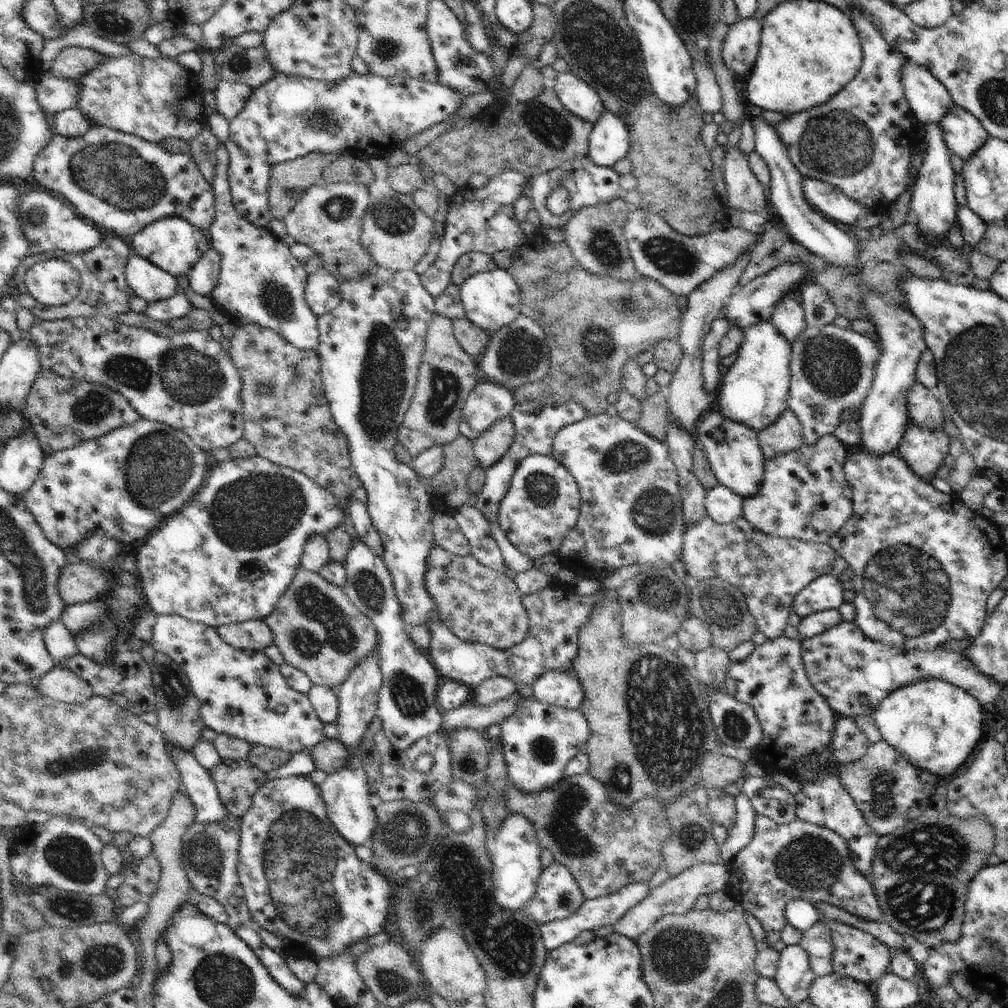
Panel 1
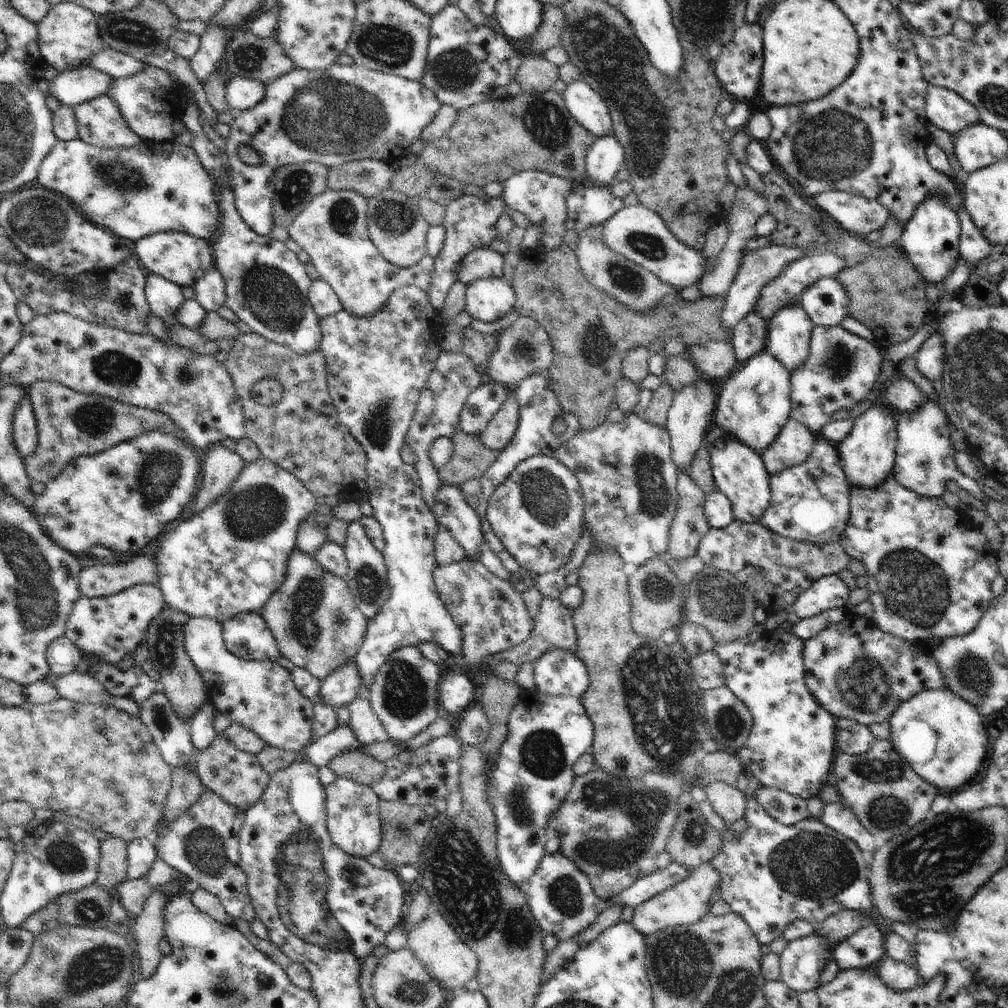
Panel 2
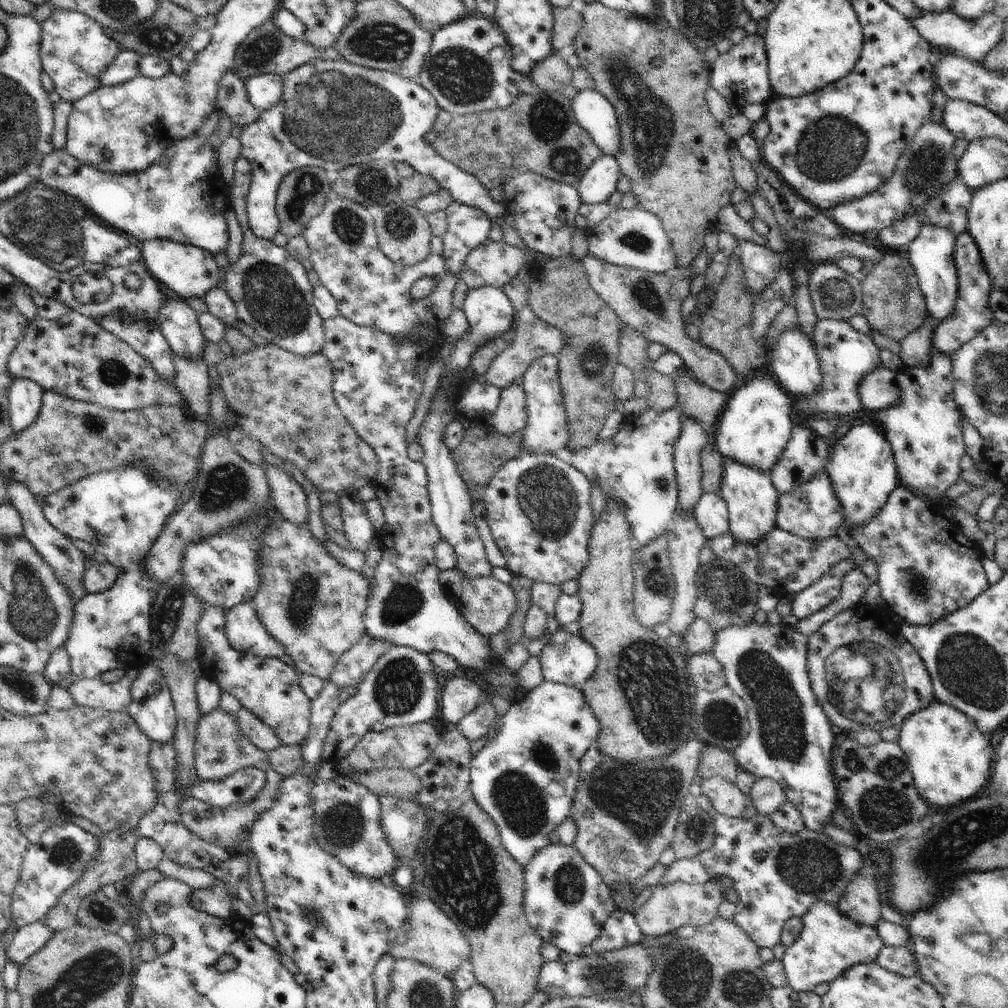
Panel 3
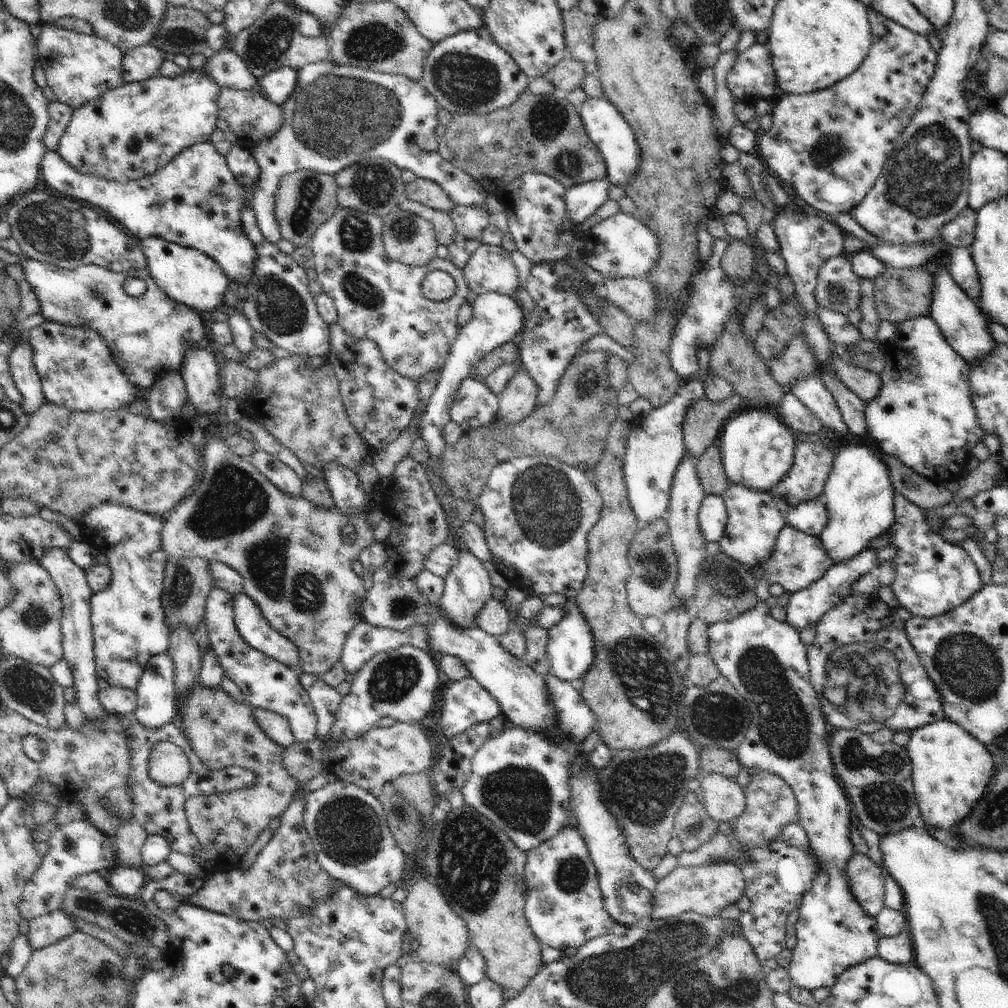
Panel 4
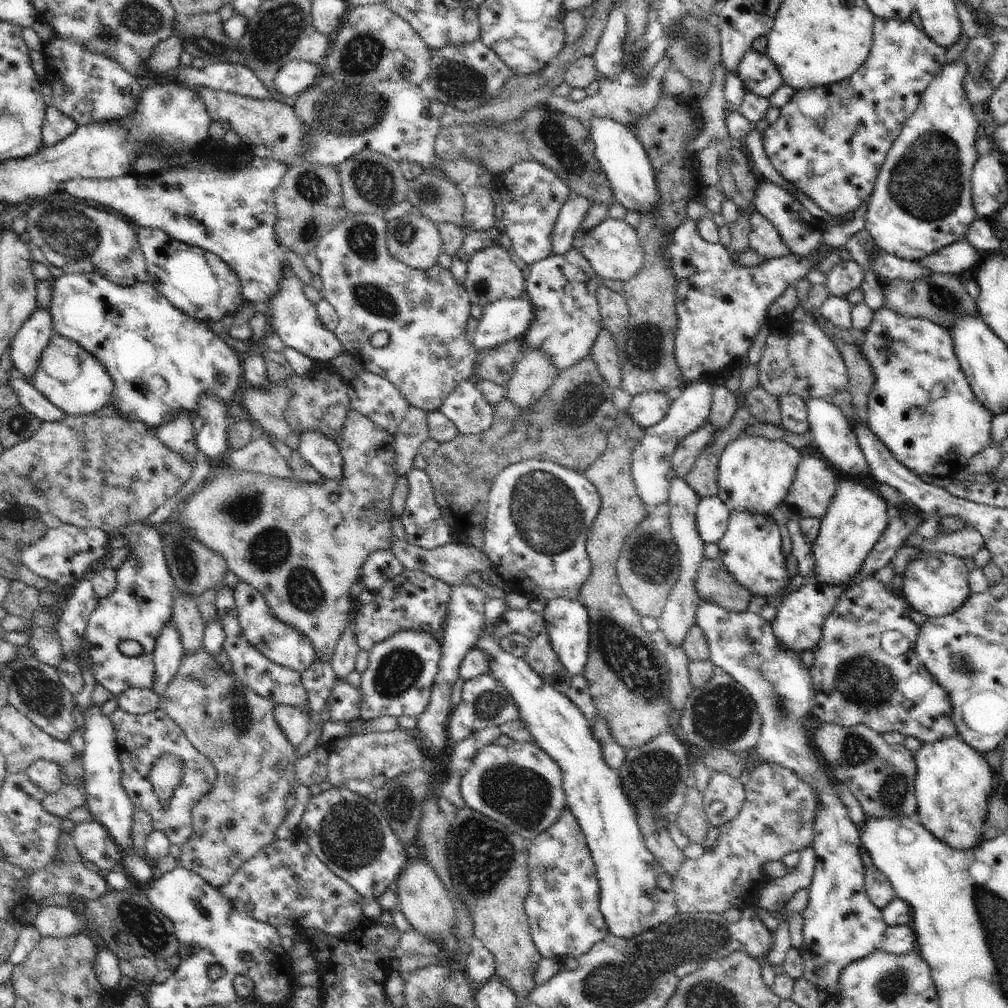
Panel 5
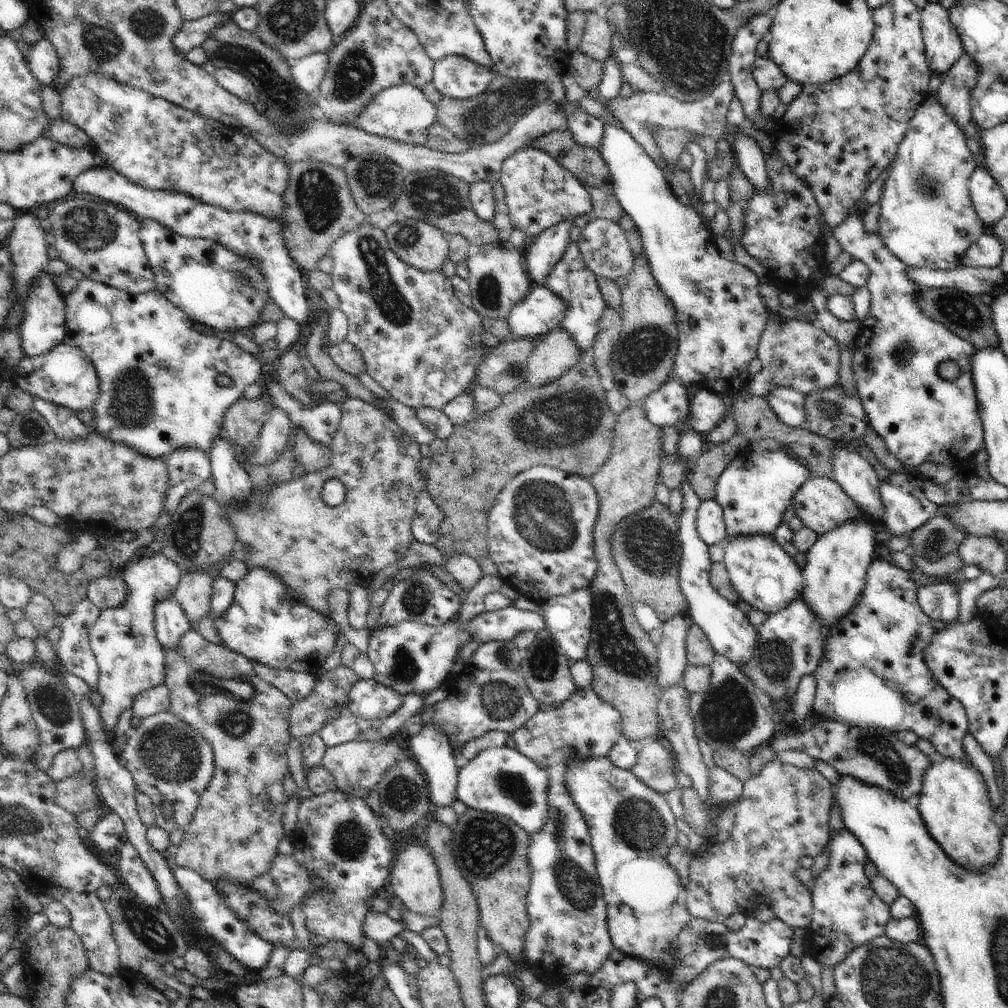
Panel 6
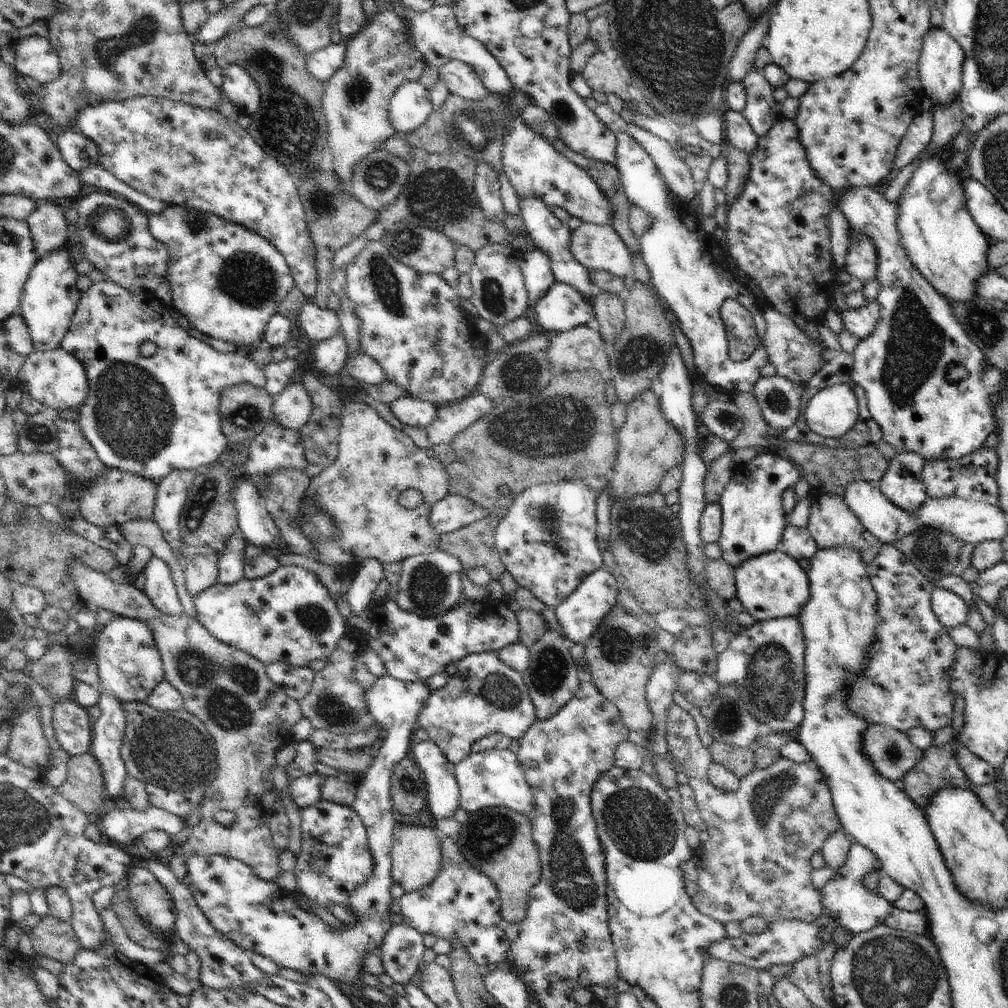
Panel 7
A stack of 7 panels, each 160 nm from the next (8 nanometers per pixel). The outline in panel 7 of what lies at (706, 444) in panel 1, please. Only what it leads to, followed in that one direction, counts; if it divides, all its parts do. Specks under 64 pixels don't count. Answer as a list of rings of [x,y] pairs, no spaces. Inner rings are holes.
[[[782,549],[749,558],[735,569],[737,598],[757,621],[798,617],[810,598],[810,581],[798,561]]]

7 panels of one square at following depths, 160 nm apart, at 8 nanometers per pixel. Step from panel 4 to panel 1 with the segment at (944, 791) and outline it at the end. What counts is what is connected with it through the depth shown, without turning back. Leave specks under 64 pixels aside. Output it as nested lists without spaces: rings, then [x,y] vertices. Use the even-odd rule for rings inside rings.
[[[926,679],[904,685],[889,694],[872,714],[883,739],[891,744],[912,766],[938,776],[952,776],[964,768],[978,750],[982,739],[982,706],[977,698],[945,680]]]

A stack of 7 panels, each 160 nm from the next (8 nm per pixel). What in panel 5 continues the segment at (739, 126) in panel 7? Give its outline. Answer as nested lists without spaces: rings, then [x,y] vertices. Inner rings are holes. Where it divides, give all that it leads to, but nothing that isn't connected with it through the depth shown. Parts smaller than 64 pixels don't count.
[[[760,179],[755,188],[752,206],[754,210],[762,213],[769,221],[772,221],[772,224],[776,225],[792,254],[805,257],[819,247],[826,228],[824,222],[814,217],[790,191],[782,186],[768,179]]]

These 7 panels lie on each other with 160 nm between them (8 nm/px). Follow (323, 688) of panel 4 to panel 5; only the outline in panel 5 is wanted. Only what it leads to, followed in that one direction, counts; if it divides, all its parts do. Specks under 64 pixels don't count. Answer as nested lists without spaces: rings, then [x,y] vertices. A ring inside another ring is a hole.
[[[337,682],[327,699],[330,704],[330,721],[349,721],[361,716],[363,692],[359,686],[347,682]]]

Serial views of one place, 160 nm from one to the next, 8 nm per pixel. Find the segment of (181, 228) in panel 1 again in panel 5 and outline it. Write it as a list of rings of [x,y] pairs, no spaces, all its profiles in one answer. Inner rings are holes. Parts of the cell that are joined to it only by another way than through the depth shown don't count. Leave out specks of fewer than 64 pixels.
[[[150,227],[137,229],[137,238],[140,250],[144,253],[147,262],[147,282],[160,294],[163,294],[176,308],[185,312],[196,320],[204,321],[222,320],[226,314],[234,315],[245,302],[241,291],[241,280],[217,254],[205,251],[196,245],[184,244],[174,240],[167,232]]]

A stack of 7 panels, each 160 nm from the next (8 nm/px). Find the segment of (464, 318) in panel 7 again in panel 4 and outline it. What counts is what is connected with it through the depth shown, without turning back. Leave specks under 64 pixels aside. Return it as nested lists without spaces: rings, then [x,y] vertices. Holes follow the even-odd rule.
[[[339,207],[334,216],[324,222],[312,236],[307,246],[314,253],[314,269],[322,290],[332,297],[337,310],[337,323],[357,341],[372,339],[377,342],[385,363],[403,377],[424,382],[424,376],[433,371],[440,372],[450,354],[450,349],[459,335],[457,316],[466,300],[469,288],[464,272],[452,261],[438,256],[424,266],[410,266],[392,260],[386,254],[382,242],[383,218],[377,215]],[[434,270],[448,272],[456,281],[457,290],[452,298],[433,301],[423,295],[422,280]]]

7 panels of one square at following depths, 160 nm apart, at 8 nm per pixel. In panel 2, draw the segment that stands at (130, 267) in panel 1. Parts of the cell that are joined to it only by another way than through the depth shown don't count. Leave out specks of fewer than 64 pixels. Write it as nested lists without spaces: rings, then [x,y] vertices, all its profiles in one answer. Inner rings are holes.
[[[144,270],[145,295],[152,315],[165,322],[167,327],[178,326],[175,315],[185,301],[182,287],[166,280],[163,276],[155,275]]]

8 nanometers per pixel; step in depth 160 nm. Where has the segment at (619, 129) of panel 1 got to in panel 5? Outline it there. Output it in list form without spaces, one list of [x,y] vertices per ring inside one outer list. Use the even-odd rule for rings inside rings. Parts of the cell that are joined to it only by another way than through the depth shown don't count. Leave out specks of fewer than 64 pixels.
[[[573,194],[568,197],[562,209],[560,209],[552,234],[552,252],[550,256],[562,256],[572,250],[574,233],[580,228],[580,224],[587,214],[592,203],[583,196]]]

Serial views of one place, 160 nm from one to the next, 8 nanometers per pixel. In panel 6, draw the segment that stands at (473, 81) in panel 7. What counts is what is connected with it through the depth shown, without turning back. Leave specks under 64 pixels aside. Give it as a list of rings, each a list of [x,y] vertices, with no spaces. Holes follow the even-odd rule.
[[[448,55],[434,63],[431,82],[436,90],[444,94],[444,96],[464,100],[482,94],[496,76],[498,76],[496,70],[491,71],[489,68],[479,65],[476,61],[471,61],[465,56]]]

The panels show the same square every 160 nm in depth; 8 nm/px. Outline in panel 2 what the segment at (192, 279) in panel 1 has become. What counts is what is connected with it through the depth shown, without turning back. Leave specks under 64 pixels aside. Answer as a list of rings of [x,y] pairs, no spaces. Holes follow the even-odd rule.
[[[216,268],[207,271],[193,286],[196,300],[207,311],[217,312],[220,306],[225,305],[225,282]]]

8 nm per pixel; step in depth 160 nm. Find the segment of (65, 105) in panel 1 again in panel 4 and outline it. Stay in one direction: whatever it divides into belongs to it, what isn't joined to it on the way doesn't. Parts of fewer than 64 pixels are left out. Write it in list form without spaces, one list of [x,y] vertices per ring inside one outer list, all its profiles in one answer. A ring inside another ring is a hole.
[[[152,43],[134,48],[123,56],[124,83],[138,83],[158,75],[165,58],[164,50]]]

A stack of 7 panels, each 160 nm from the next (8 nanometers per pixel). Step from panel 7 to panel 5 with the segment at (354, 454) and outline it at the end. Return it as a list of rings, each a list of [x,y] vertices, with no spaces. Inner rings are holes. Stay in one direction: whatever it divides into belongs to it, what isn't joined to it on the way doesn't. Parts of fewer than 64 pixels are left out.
[[[351,408],[348,411],[344,426],[335,436],[335,440],[338,442],[343,458],[343,473],[341,478],[329,479],[323,477],[322,482],[314,484],[305,483],[303,480],[294,477],[278,478],[272,475],[246,471],[230,473],[226,457],[221,463],[213,466],[213,471],[215,471],[216,474],[211,475],[213,475],[214,478],[209,478],[203,485],[201,485],[198,492],[196,492],[194,496],[187,498],[177,513],[173,515],[173,517],[176,516],[176,521],[181,524],[181,527],[184,527],[185,531],[189,532],[189,536],[192,535],[193,539],[198,539],[211,551],[224,556],[228,571],[236,573],[241,581],[257,588],[257,590],[265,596],[273,614],[276,615],[281,622],[291,624],[292,627],[297,628],[297,630],[300,631],[309,641],[312,641],[318,662],[330,662],[337,642],[353,620],[352,615],[349,615],[348,613],[352,610],[356,601],[350,598],[350,588],[352,588],[352,584],[356,584],[356,581],[361,580],[361,570],[364,563],[367,561],[367,558],[370,558],[370,555],[376,551],[391,552],[393,541],[396,538],[392,533],[392,519],[394,516],[390,509],[390,497],[392,496],[392,492],[394,492],[394,486],[396,486],[396,480],[398,480],[399,477],[395,472],[397,457],[397,452],[395,451],[395,435],[382,427],[378,427],[377,424],[368,419],[367,416],[361,415],[360,412]],[[332,492],[336,492],[340,495],[340,498],[336,502],[332,502],[329,499]]]

